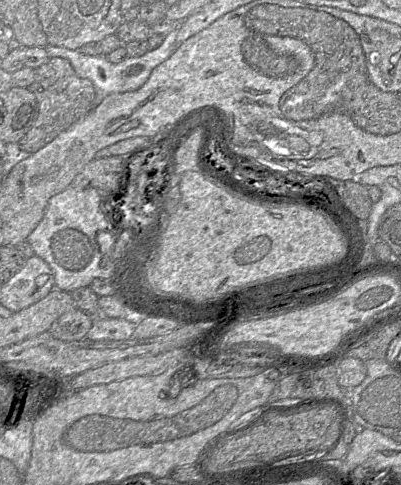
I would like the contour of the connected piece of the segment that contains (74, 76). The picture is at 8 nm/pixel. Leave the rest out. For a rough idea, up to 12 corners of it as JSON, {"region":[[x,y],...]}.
{"region":[[48,55],[28,87],[39,106],[20,139],[35,153],[104,100],[71,62]]}

